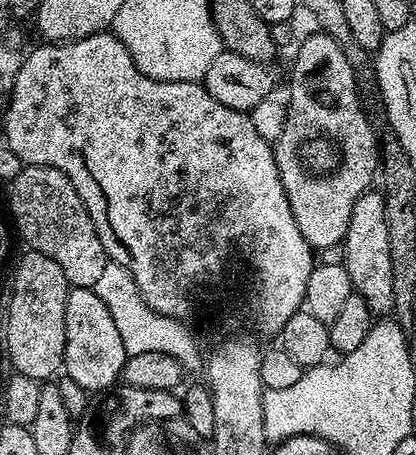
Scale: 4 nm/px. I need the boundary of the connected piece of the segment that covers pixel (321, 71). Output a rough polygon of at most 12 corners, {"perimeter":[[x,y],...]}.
{"perimeter":[[341,46],[294,52],[277,170],[305,242],[346,241],[381,140]]}

